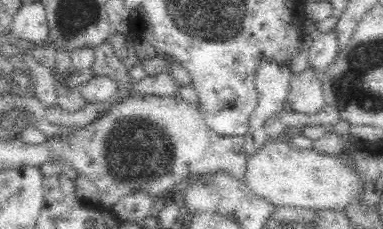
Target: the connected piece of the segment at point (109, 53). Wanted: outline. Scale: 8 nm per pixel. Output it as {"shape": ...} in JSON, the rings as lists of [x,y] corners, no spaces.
{"shape":[[[111,35],[106,41],[96,46],[96,55],[90,71],[95,76],[106,76],[118,84],[118,90],[129,89],[131,83],[125,67],[116,55],[116,46],[113,45]]]}

